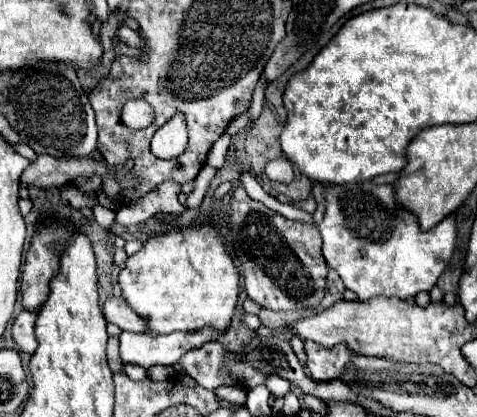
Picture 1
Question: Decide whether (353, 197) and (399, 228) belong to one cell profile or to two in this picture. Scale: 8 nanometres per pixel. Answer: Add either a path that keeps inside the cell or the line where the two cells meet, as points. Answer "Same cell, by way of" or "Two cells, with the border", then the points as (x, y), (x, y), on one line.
Same cell, by way of (377, 217)

